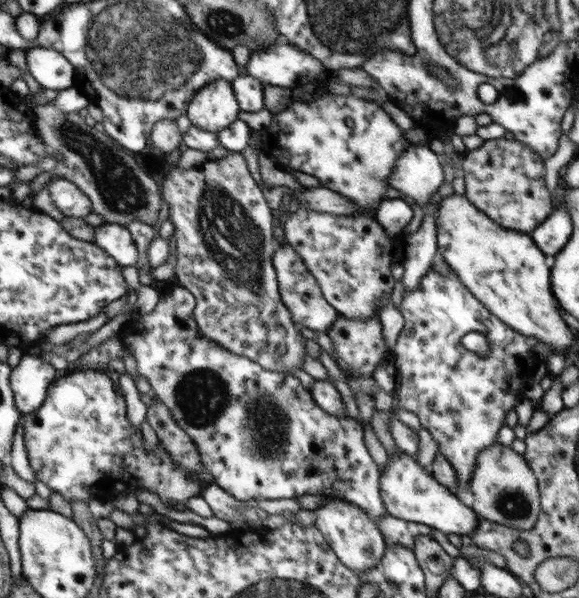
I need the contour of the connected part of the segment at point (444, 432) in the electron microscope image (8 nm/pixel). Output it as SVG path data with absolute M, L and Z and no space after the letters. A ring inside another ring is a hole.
M432 267L421 277L417 288L405 290L400 311L404 316L404 327L391 348L397 372L398 389L395 400L400 404L400 408L418 416L422 428L426 428L437 442L438 452L455 469L458 490L465 490L470 488L479 453L496 443L499 429L506 425L505 415L511 408L515 408L517 402L526 398L525 380L531 380L531 374L539 364L533 360L535 352L531 350L531 346L537 344L537 339L523 336L491 314L460 282L455 273L450 272L443 276ZM468 332L480 332L487 337L489 352L486 357L471 352L462 345L462 336ZM519 366L525 366L521 368L521 372L529 374L529 378L523 378L523 382L519 382Z

